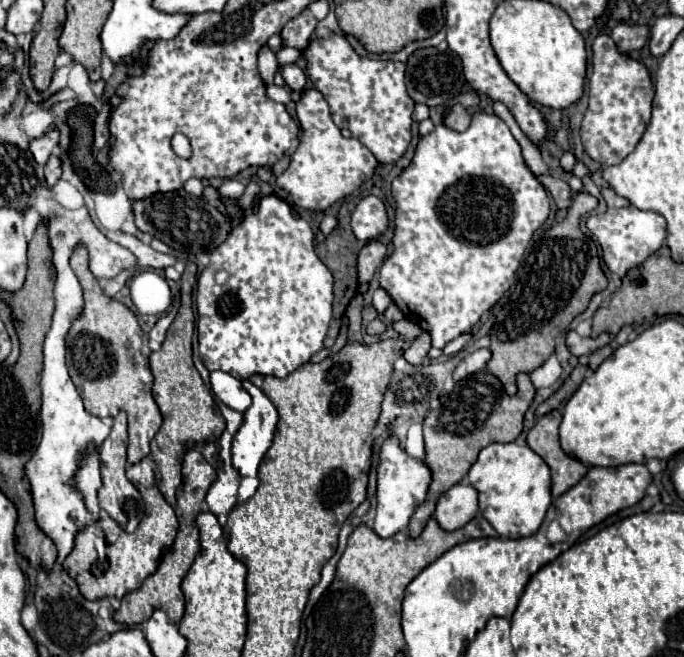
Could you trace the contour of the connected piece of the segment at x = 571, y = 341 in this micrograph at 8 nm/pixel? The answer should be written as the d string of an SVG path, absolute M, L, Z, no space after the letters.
M569 331L567 333L567 347L569 351L575 355L575 357L587 357L591 355L593 351L597 351L599 347L605 347L609 345L611 341L611 335L609 333L601 333L597 337L579 337L575 331Z

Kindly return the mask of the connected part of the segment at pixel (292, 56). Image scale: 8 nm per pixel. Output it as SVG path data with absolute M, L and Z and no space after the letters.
M284 46L276 54L278 61L286 61L286 64L294 63L300 56L299 50Z

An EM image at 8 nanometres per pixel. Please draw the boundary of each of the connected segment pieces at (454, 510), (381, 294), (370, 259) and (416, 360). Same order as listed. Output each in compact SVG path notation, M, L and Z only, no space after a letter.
M453 485L445 491L435 507L433 519L445 531L455 531L467 525L477 515L477 491L471 485Z
M377 289L375 293L373 293L373 307L377 309L377 313L379 315L383 315L385 313L385 309L389 307L389 303L391 303L391 297L387 295L387 291L385 289Z
M371 241L367 243L361 253L359 253L359 263L357 263L357 269L359 269L359 283L369 283L375 275L375 271L381 267L383 259L387 255L387 249L383 243L379 241Z
M421 333L417 337L417 341L413 341L411 347L405 351L405 359L411 365L421 365L427 359L429 349L431 349L431 337L429 337L429 333Z

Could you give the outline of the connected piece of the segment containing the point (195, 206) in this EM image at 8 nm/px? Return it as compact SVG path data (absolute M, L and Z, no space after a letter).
M177 189L173 193L155 193L153 197L145 197L145 201L133 201L133 215L139 231L151 233L171 249L195 257L217 249L233 229L233 219L227 213L219 211L197 195L193 197L185 189Z

